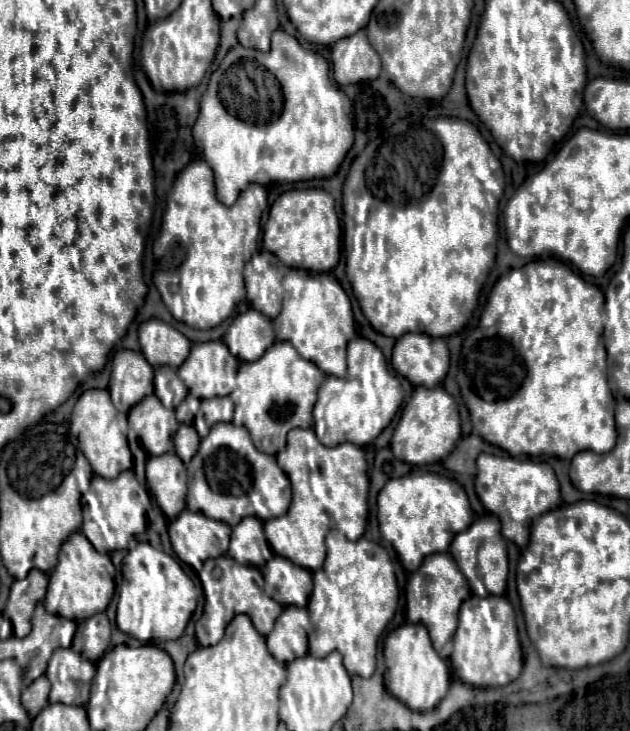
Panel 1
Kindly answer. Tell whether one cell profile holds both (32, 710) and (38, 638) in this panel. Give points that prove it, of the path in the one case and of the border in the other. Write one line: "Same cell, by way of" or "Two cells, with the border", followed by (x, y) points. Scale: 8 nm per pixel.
Two cells, with the border (23, 687), (29, 686), (33, 681), (35, 681), (35, 679), (38, 679), (39, 677), (42, 677), (45, 674)

